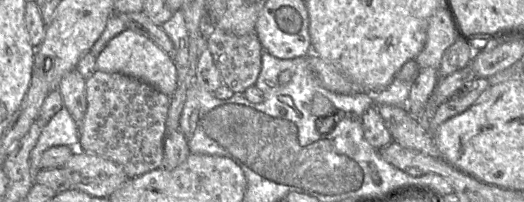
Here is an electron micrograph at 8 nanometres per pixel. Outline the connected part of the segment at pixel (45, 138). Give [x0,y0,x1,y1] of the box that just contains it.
[30,107,80,184]

